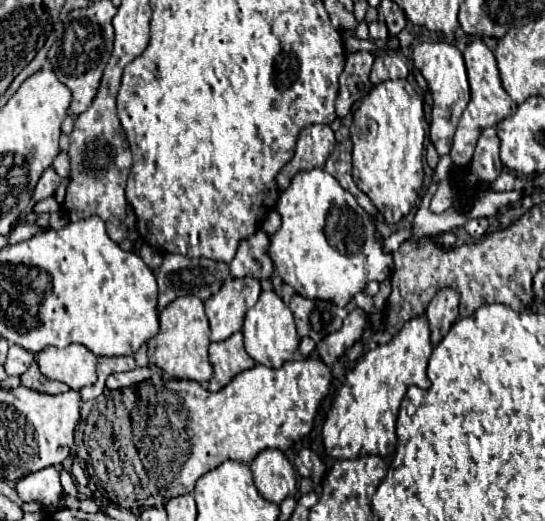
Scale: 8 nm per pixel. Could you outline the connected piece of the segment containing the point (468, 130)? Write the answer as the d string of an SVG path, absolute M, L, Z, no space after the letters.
M474 40L466 46L464 62L466 72L468 72L472 98L470 98L470 102L468 102L460 122L458 122L458 128L456 128L456 134L454 134L454 144L452 144L452 150L450 150L450 158L454 160L456 166L466 166L470 162L470 158L474 154L474 148L476 148L476 140L478 140L478 136L484 128L496 126L500 120L504 120L504 118L508 118L516 112L516 104L512 102L512 98L508 96L508 92L502 86L500 72L498 72L498 66L496 66L496 58L494 58L492 50L482 40Z

